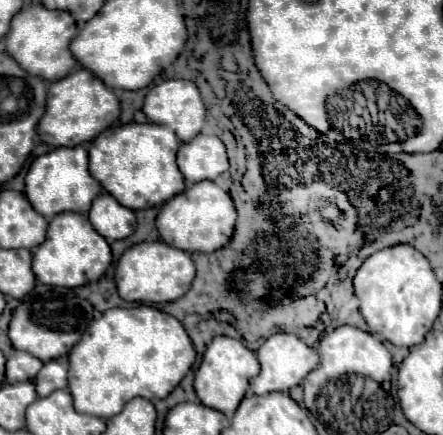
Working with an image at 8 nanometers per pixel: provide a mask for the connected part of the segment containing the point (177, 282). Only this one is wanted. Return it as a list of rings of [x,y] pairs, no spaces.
[[[163,241],[153,243],[137,243],[127,249],[117,261],[115,283],[119,295],[131,303],[165,303],[183,297],[195,279],[195,265],[187,251],[169,247]]]

